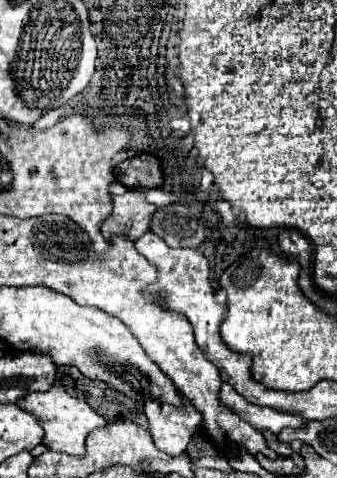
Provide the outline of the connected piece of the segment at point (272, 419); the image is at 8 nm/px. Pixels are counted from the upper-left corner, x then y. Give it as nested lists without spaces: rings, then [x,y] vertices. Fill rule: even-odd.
[[[223,382],[223,388],[221,388],[221,400],[231,410],[235,410],[243,420],[247,420],[251,426],[255,426],[257,430],[271,430],[273,434],[279,434],[287,426],[301,428],[303,422],[305,422],[305,418],[299,416],[299,414],[285,414],[285,412],[273,410],[273,408],[255,406],[255,404],[247,402],[241,394],[237,394],[225,382]]]

